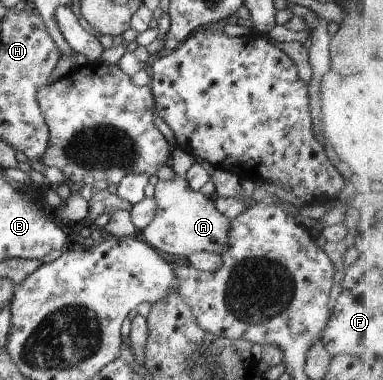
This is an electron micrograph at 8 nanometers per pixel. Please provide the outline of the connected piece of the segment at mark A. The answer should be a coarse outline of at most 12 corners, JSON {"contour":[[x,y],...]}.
{"contour":[[179,175],[159,180],[149,247],[223,253],[231,220]]}

